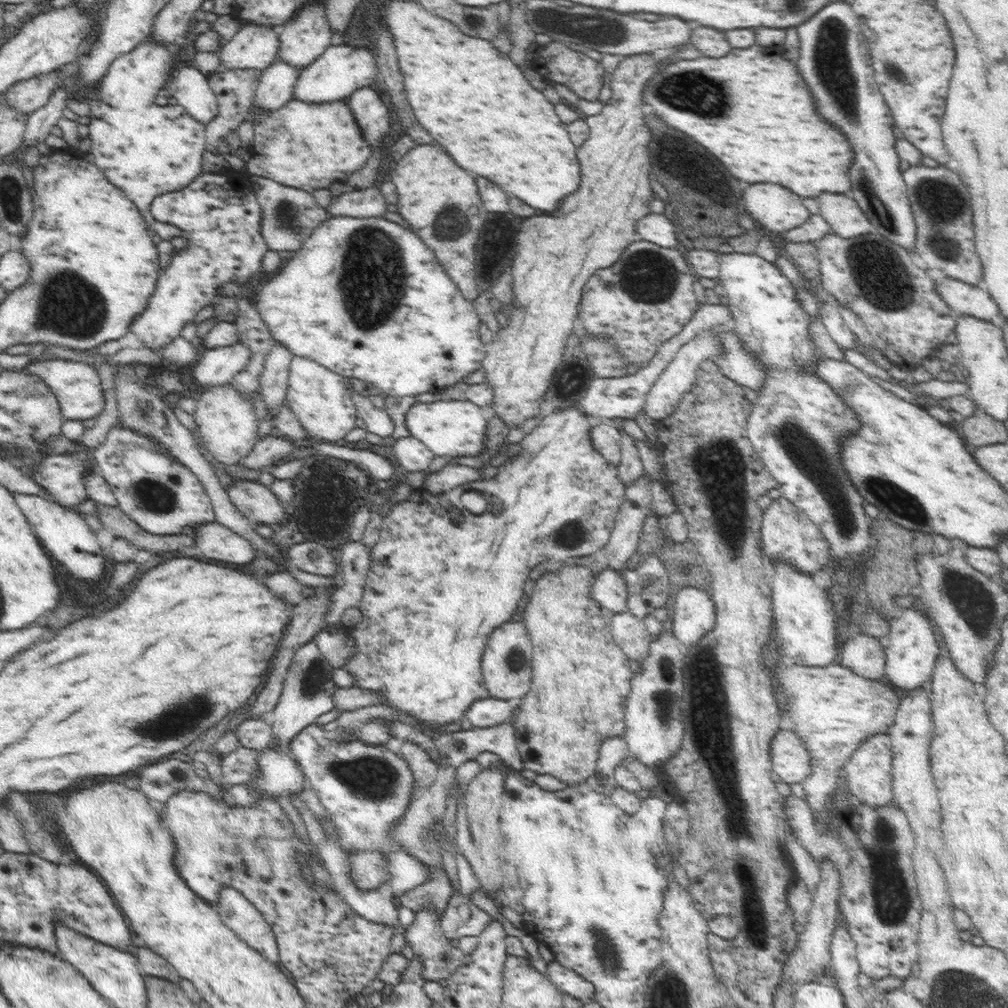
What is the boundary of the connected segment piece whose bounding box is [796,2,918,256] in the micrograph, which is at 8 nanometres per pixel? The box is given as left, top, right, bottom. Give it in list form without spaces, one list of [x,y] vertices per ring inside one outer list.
[[[834,2],[821,8],[818,14],[798,25],[796,30],[799,36],[799,57],[796,62],[808,90],[814,96],[816,110],[830,126],[840,128],[852,144],[854,162],[848,170],[852,190],[846,194],[857,202],[874,227],[874,232],[914,256],[918,228],[900,171],[900,157],[894,147],[898,134],[893,126],[892,112],[884,104],[882,92],[876,88],[872,66],[860,64],[860,60],[866,56],[866,46],[862,46],[858,52],[858,42],[862,44],[862,36],[856,14],[846,2]]]

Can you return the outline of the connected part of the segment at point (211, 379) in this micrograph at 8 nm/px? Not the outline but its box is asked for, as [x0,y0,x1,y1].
[192,342,252,388]

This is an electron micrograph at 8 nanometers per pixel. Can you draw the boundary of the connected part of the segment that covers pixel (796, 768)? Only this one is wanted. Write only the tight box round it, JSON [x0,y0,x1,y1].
[769,729,810,784]

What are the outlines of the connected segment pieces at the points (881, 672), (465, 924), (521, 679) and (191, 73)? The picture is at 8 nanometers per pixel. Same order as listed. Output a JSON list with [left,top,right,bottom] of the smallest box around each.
[[842,633,885,680],[440,892,490,941],[481,621,531,701],[172,66,219,126]]

